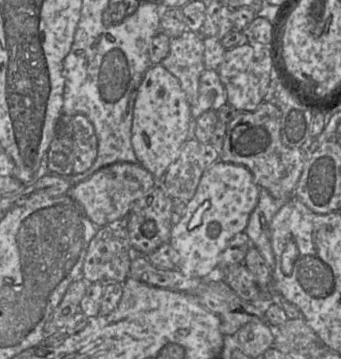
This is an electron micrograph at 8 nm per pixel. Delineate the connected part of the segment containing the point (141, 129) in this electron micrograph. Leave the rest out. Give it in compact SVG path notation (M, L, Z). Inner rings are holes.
M161 64L152 65L142 78L133 106L131 142L138 163L155 178L163 178L189 138L190 105L179 80Z

